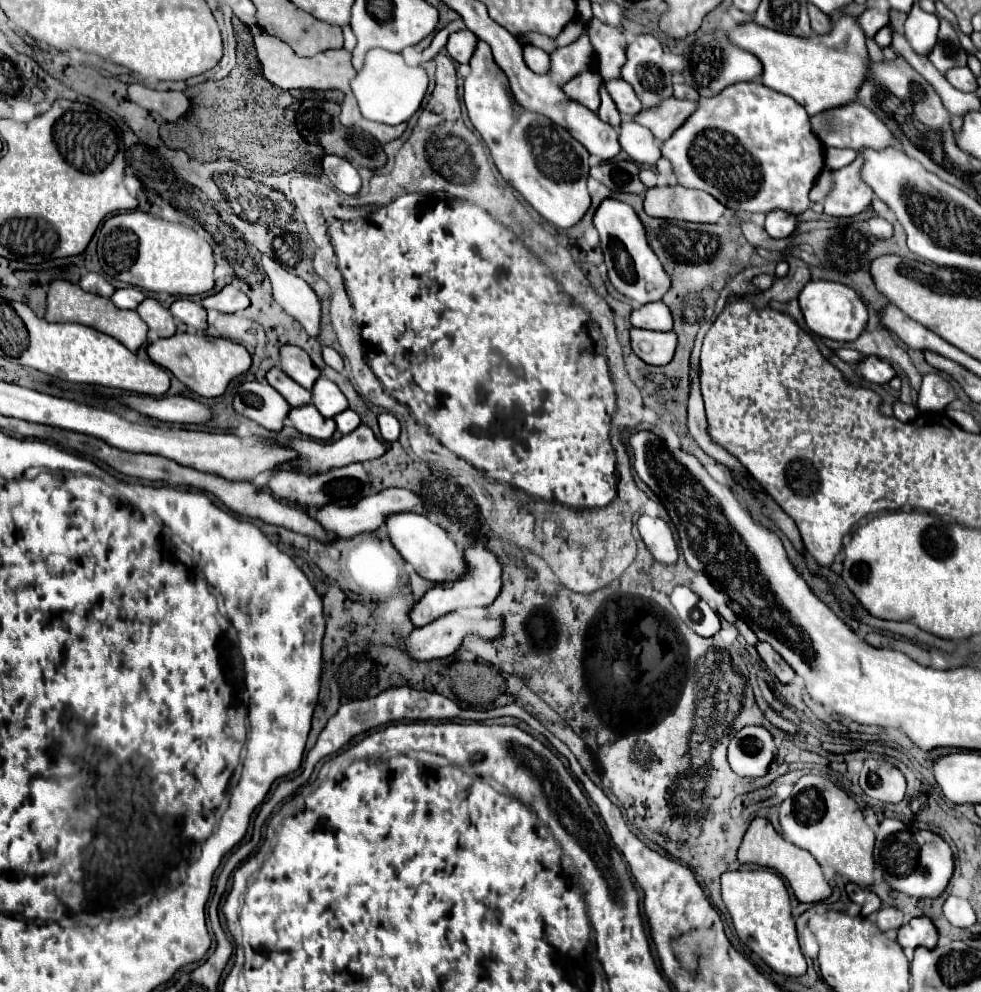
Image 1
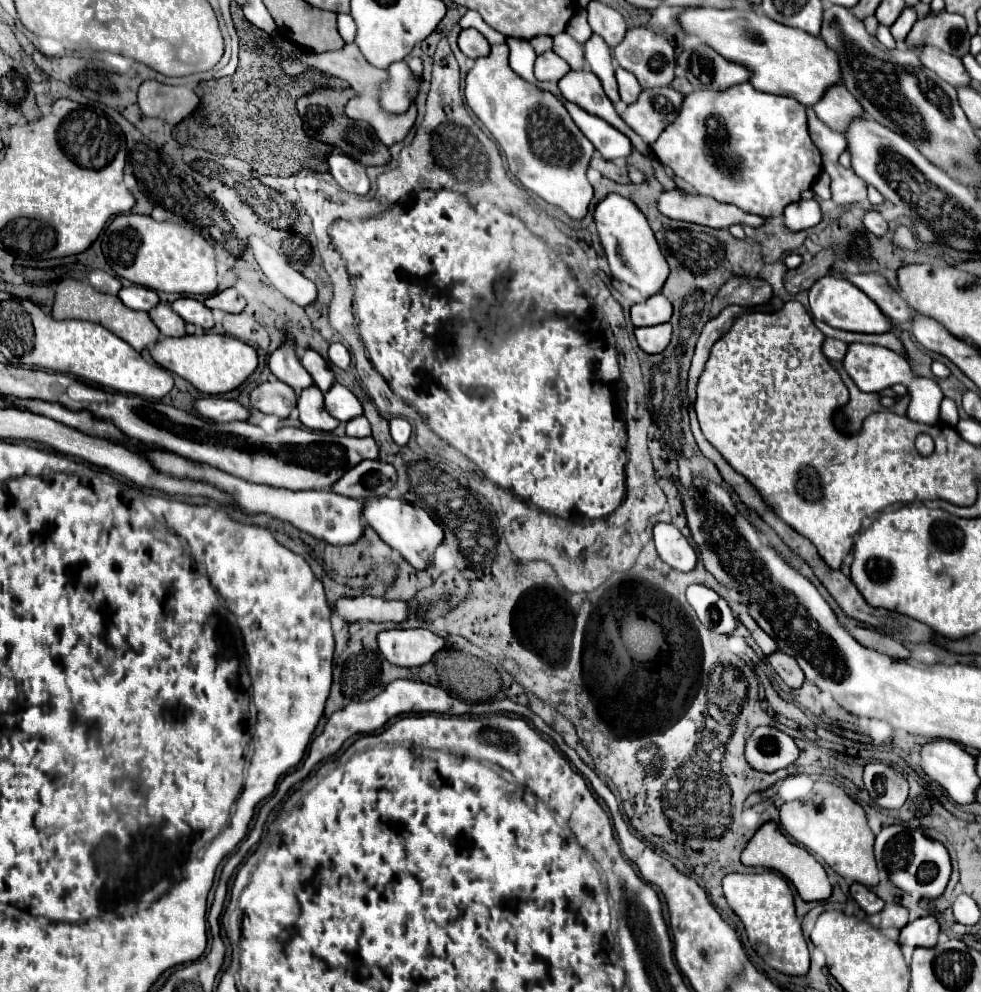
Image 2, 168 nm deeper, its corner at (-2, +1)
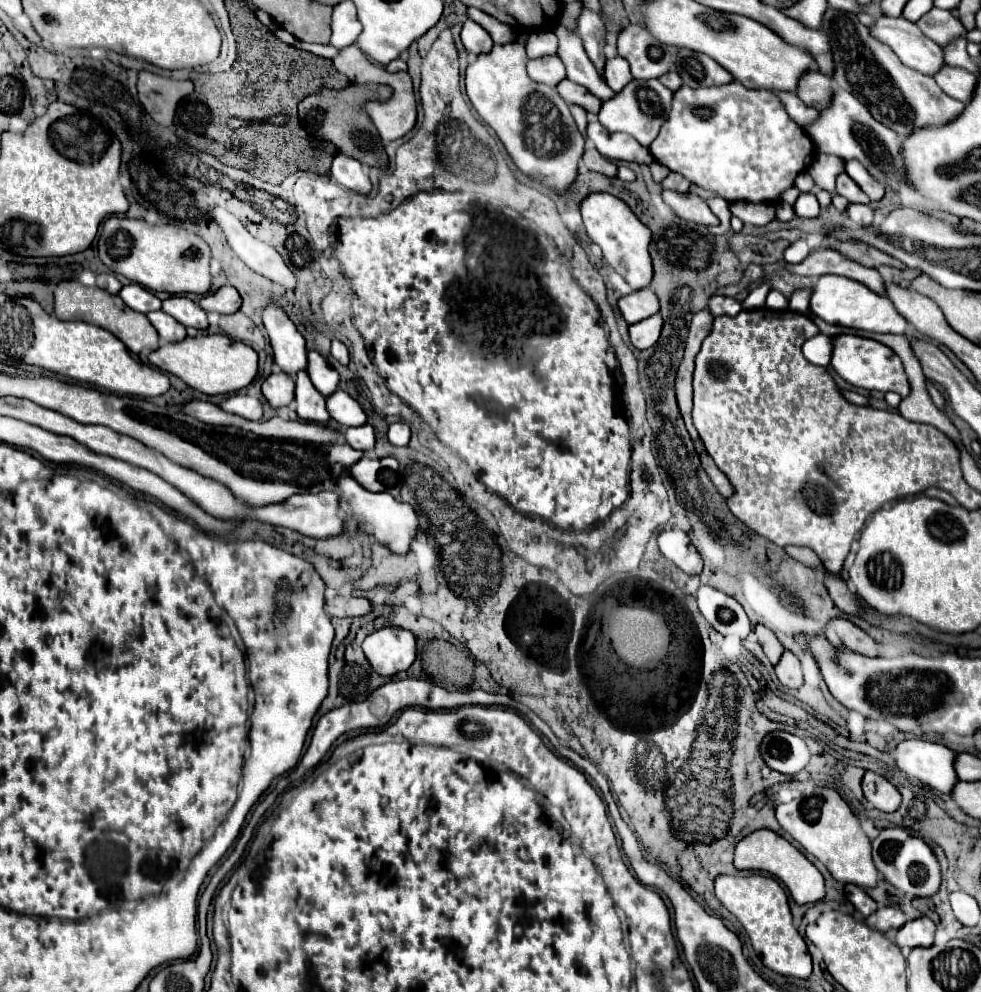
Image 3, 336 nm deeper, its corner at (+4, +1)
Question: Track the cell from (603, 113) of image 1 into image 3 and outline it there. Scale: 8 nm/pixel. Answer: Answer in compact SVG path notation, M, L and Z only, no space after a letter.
M583 8L575 32L583 40L587 56L591 58L591 62L595 62L595 68L599 70L599 74L603 74L603 66L605 66L605 54L603 54L605 24L603 24L601 16L597 16L595 12Z

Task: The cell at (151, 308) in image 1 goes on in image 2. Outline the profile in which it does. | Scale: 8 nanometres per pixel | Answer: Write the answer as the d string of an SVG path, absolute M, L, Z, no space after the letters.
M165 304L155 306L149 312L151 320L155 322L155 326L161 330L163 336L185 336L185 320L181 320L177 314L173 314L173 310Z

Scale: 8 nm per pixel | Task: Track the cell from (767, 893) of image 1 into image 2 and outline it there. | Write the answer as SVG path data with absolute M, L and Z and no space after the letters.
M727 874L723 878L723 892L731 910L745 924L749 942L759 956L775 970L789 976L805 976L809 972L809 948L801 934L801 922L795 916L795 904L787 882L773 874Z

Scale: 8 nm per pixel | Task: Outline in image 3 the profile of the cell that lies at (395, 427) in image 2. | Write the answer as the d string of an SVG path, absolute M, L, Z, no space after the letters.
M393 422L389 424L389 440L395 444L395 446L407 446L409 442L409 426L405 422Z

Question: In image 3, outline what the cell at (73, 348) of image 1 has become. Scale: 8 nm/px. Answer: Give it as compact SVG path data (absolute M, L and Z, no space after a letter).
M19 298L19 306L23 306L31 314L31 346L27 346L27 354L19 358L19 362L45 368L49 372L73 378L81 384L99 386L113 394L127 396L145 396L155 398L169 390L169 378L159 368L147 366L137 360L135 354L127 350L127 346L115 338L111 332L87 324L87 322L63 322L55 316L47 316L45 310L33 302Z

